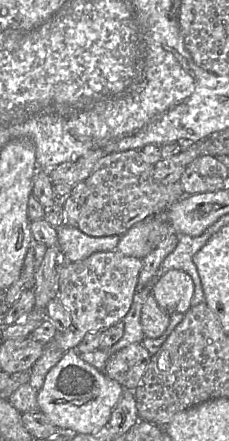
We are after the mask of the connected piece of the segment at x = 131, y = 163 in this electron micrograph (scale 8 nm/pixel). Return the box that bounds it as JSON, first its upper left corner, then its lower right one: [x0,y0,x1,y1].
[77,150,185,237]

